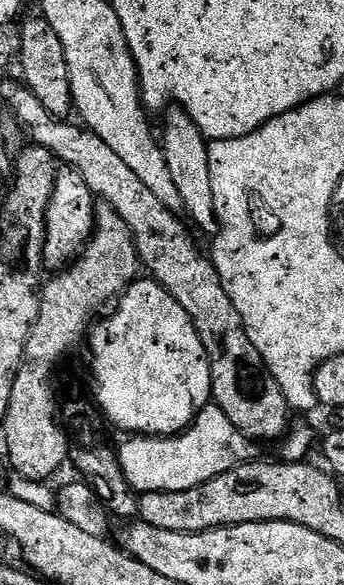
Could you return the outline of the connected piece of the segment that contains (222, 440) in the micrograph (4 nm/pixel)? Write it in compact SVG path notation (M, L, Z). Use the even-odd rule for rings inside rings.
M210 402L198 412L193 423L176 436L138 436L130 435L125 445L120 445L121 469L129 485L139 494L142 492L178 492L191 490L219 474L227 474L232 468L248 464L258 459L258 445L235 427L231 418L223 410Z

